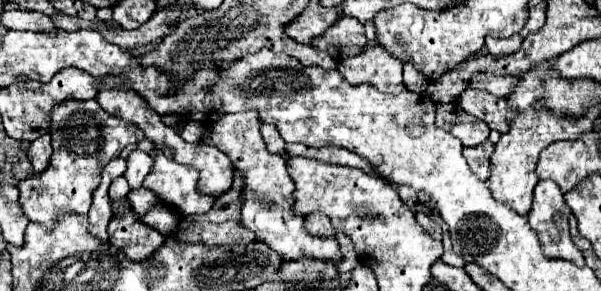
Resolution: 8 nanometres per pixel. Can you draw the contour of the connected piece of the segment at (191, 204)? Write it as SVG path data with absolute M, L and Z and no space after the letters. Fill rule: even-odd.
M159 150L149 152L155 160L153 170L147 174L143 186L149 188L159 200L175 206L183 216L205 214L211 210L215 198L197 192L199 171L191 166L177 164Z

